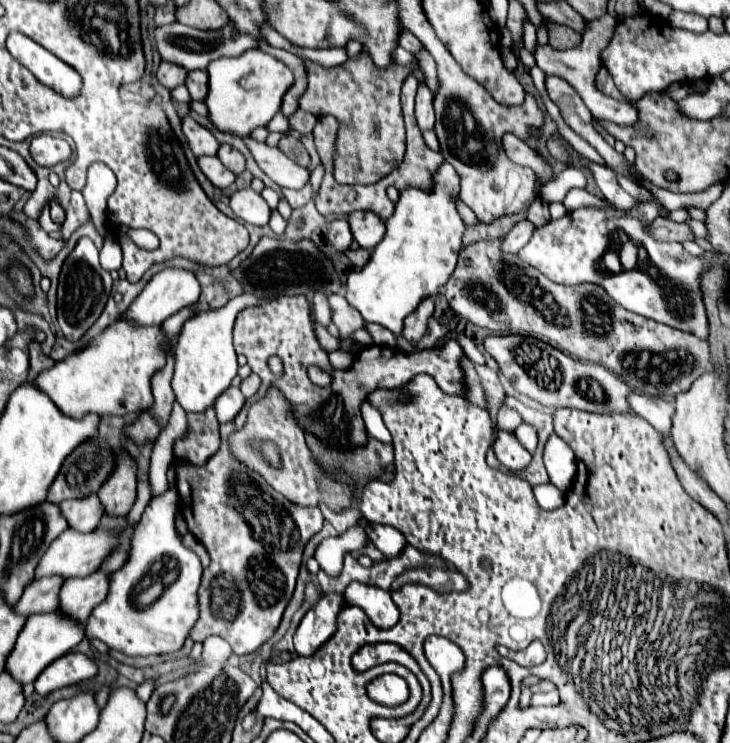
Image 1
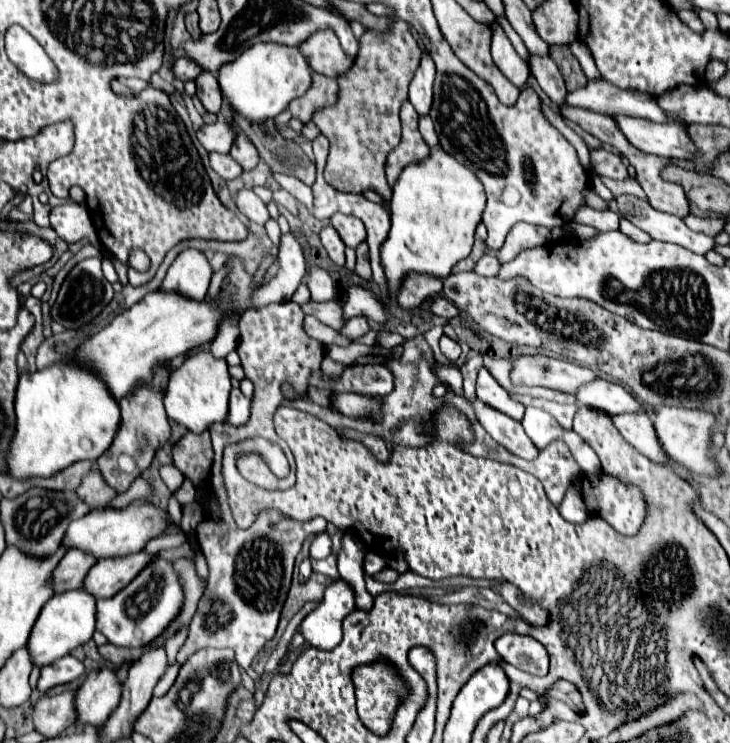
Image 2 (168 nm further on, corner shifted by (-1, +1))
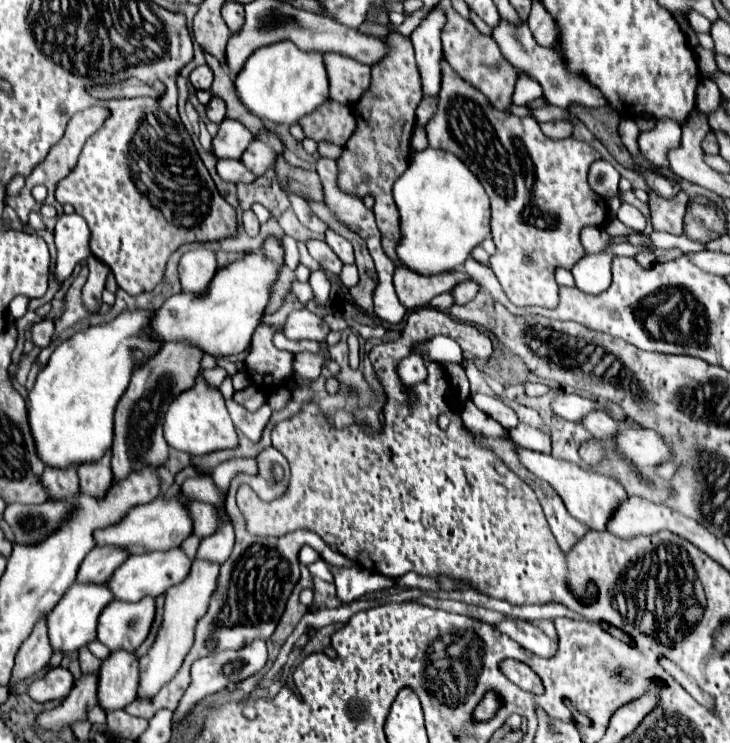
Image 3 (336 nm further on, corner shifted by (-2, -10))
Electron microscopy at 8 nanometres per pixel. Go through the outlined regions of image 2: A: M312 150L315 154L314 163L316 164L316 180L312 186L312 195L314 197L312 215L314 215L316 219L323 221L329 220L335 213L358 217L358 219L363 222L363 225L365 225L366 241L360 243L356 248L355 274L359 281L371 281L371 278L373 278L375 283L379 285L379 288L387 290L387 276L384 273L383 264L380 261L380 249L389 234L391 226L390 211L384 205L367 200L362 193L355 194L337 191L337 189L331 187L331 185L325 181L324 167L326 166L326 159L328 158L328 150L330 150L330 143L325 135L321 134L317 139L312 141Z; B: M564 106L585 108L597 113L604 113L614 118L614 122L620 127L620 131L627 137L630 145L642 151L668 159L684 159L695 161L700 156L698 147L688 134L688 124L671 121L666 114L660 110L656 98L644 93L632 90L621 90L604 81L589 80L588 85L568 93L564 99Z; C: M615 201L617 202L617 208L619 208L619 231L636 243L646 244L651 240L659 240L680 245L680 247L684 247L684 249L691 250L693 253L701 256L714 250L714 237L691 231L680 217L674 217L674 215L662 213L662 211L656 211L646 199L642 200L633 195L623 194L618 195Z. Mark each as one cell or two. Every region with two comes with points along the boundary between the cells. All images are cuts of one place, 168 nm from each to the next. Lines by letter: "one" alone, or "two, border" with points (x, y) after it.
A: two, border (366, 241), (369, 259), (372, 277)
B: two, border (614, 118), (618, 114), (622, 114), (646, 118), (659, 123), (670, 121)
C: two, border (620, 217), (624, 216), (627, 218), (645, 231), (652, 239)

